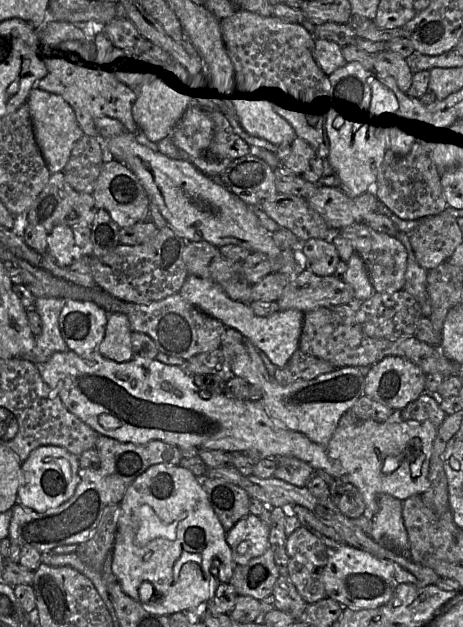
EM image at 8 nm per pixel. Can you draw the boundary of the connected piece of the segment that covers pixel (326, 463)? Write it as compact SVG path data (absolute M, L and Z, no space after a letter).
M74 351L67 352L56 352L54 353L45 363L39 366L39 371L42 379L52 390L52 392L60 398L64 406L77 416L84 423L89 425L94 429L99 435L105 435L107 437L116 439L121 442L133 442L135 444L144 444L153 440L160 440L168 444L180 447L195 447L195 448L206 448L206 449L218 449L226 452L234 451L244 451L244 450L256 450L263 457L295 457L306 463L308 463L314 470L322 469L330 474L332 477L346 478L349 482L357 487L360 494L363 497L365 510L363 516L369 518L370 520L375 515L378 509L377 498L380 494L388 494L394 498L403 501L414 495L421 495L429 488L429 467L430 459L433 450L433 444L437 437L437 432L439 427L435 426L430 421L414 421L414 420L404 420L401 419L397 422L377 422L374 420L359 420L357 419L352 411L347 412L342 416L340 422L326 445L317 444L311 441L304 434L289 430L284 426L281 426L275 422L269 415L262 401L251 401L233 399L226 394L213 394L207 390L200 389L193 381L193 376L185 370L185 368L175 365L164 364L157 359L149 359L143 356L134 356L134 358L127 362L116 362L109 359L98 351L95 351L90 355L90 357L82 357L75 353Z

